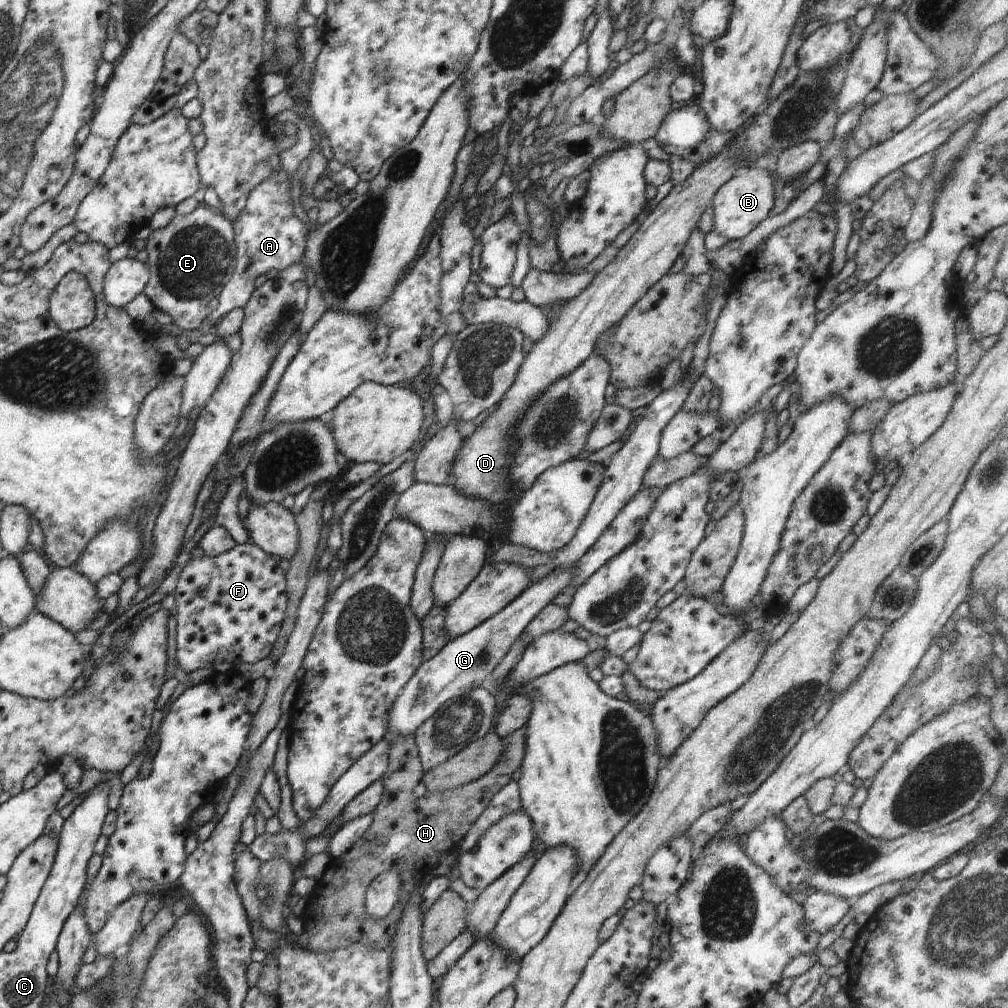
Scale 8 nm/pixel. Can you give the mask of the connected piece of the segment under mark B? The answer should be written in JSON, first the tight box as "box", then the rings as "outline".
{"box":[713,163,774,240],"outline":[[[764,163],[750,167],[741,175],[732,177],[713,196],[715,231],[730,240],[742,238],[752,232],[774,206],[774,179]]]}

